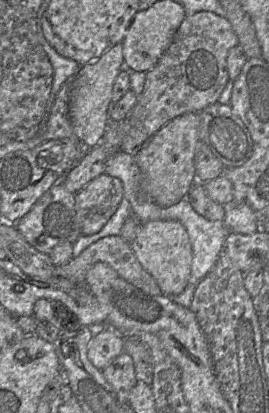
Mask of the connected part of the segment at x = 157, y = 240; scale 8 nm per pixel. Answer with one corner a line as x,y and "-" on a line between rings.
150,220
139,225
131,248
142,265
157,282
162,294
180,294
189,283
192,247
184,226
176,220

